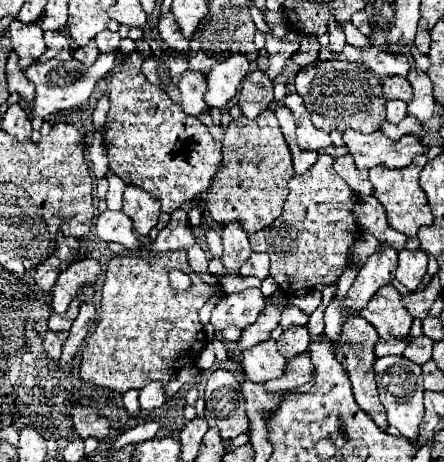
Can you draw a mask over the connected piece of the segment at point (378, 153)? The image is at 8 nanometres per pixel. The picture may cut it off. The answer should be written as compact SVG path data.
M343 131L343 141L355 159L357 169L371 169L373 165L385 165L389 169L407 167L415 155L423 155L427 147L413 135L405 135L401 141L391 141L381 131L363 135L357 131Z

